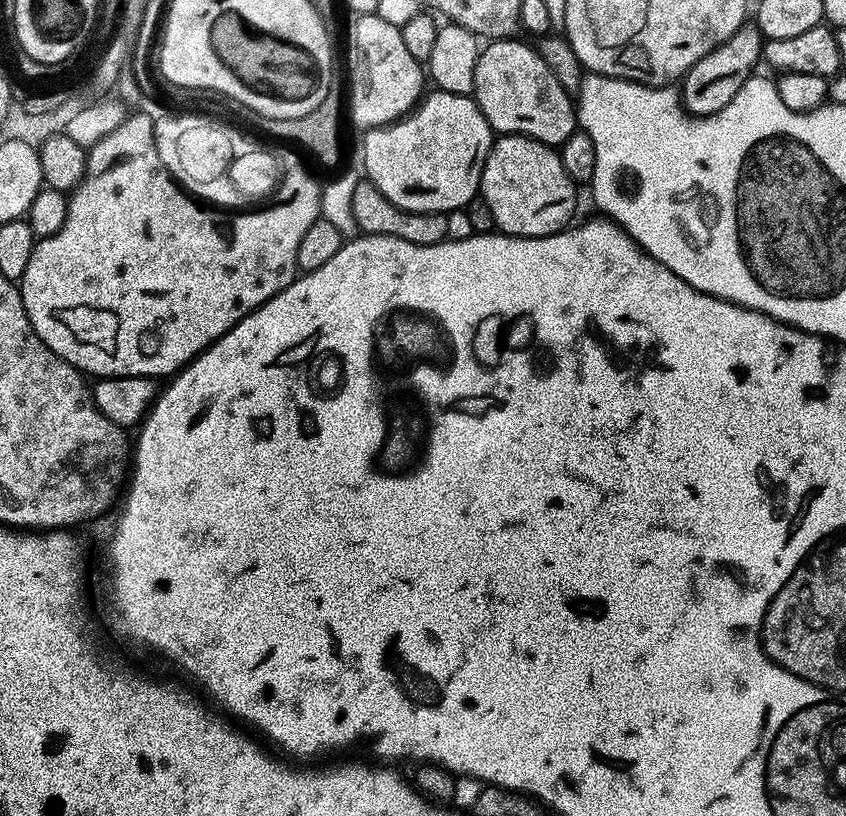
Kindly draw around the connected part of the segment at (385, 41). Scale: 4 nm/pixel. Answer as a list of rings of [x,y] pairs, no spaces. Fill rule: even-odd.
[[[360,14],[353,20],[352,45],[348,48],[348,88],[352,97],[346,100],[347,111],[349,108],[356,120],[395,122],[417,107],[424,80],[426,84],[425,69],[408,49],[400,33],[401,25],[386,22],[386,18],[375,14]]]

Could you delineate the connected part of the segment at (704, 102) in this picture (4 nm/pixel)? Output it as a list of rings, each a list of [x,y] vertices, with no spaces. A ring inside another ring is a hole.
[[[745,26],[736,31],[729,40],[717,44],[711,52],[684,73],[684,100],[682,104],[689,113],[699,114],[701,117],[720,112],[738,94],[738,90],[745,84],[748,77],[757,71],[756,63],[762,60],[762,37],[759,28]]]

